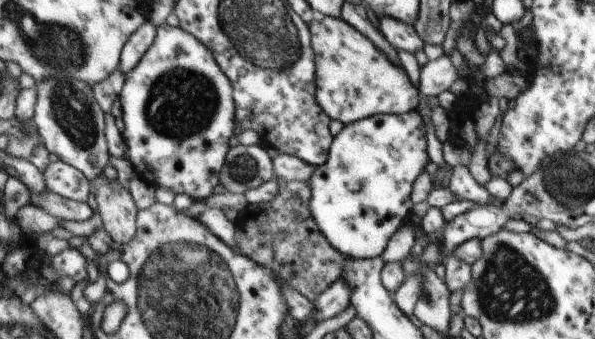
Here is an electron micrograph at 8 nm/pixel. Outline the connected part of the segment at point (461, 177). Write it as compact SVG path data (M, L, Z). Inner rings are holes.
M457 165L450 168L447 187L458 200L469 200L476 206L487 206L492 203L493 195L489 194L469 172L468 167Z

